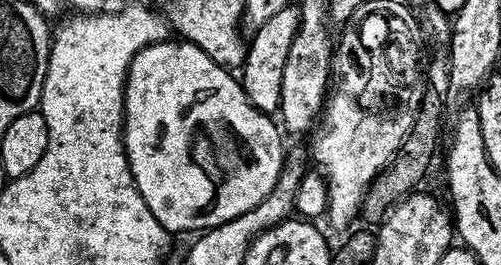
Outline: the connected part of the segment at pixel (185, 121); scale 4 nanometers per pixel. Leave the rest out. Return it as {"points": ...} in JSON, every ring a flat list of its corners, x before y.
{"points":[[168,38,157,44,151,44,149,47,141,49,131,59,131,65,127,71,127,84,123,87,123,149,127,152,127,161,131,167,133,182,137,186,141,198,145,198,145,206,149,206,149,210,153,210,153,218,157,218,157,222,161,222,161,226,166,228,168,233,195,231,198,233,200,230,221,226,249,210,253,210,253,206,260,204,275,189,275,183,285,163,285,155,283,156,284,133,281,131,280,125,268,113,253,107,243,90,242,83,236,77,234,80,231,77,234,75,228,69,213,62,213,58,209,58,209,54,205,54,205,50,201,50,196,44,191,44,182,38,175,39,176,41,174,39]]}

